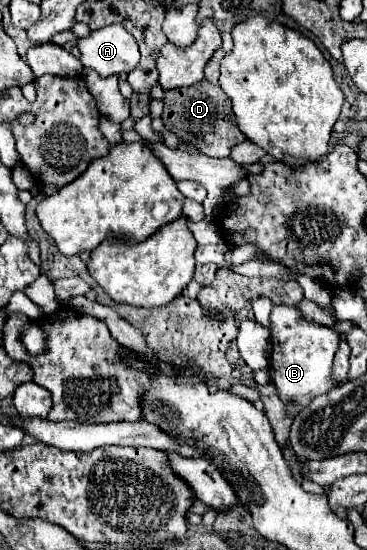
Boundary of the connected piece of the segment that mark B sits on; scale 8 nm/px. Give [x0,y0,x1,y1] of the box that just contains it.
[270,306,340,418]

